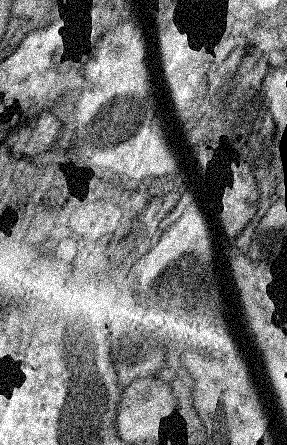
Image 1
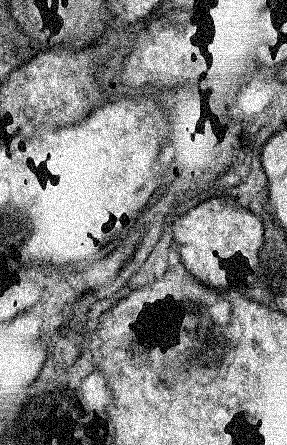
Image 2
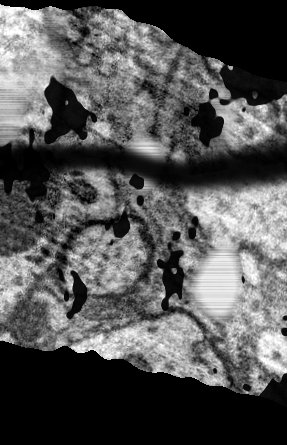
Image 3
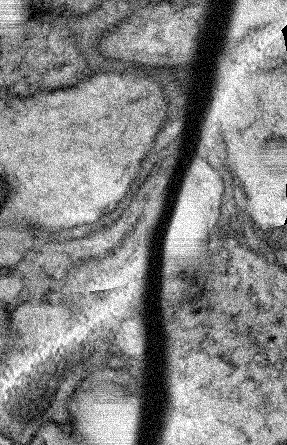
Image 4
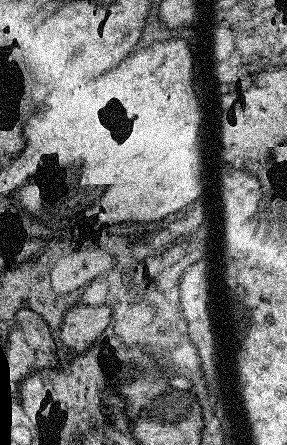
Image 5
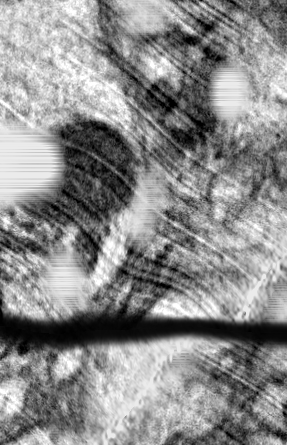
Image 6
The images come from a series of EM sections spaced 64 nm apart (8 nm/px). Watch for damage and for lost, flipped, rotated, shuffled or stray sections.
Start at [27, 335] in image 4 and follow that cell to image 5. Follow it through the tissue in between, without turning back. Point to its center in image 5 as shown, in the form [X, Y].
[82, 327]

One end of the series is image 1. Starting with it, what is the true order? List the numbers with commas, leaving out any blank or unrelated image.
1, 3, 6, 5, 2, 4

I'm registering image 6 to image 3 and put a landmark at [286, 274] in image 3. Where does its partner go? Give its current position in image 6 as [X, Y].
[67, 414]

